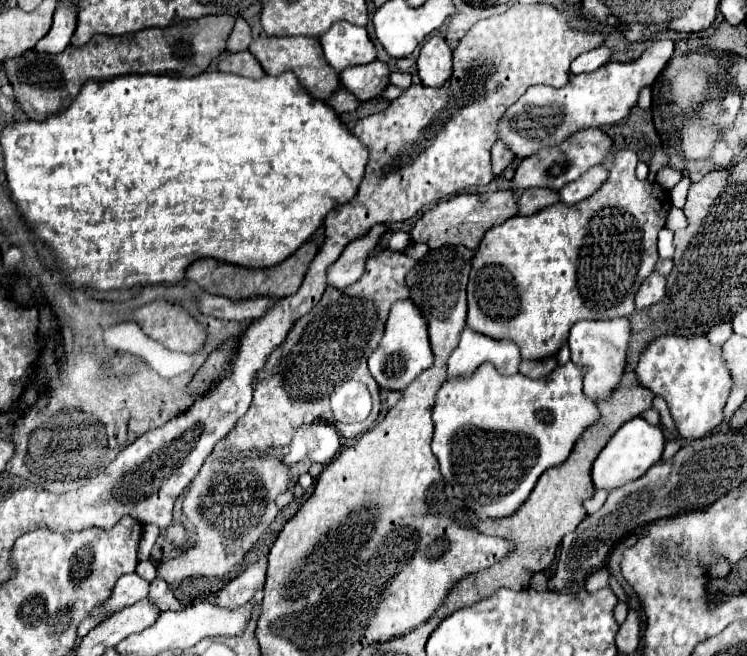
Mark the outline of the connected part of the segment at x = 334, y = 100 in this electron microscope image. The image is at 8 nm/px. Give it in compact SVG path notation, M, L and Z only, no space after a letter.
M339 88L337 92L333 92L327 100L325 100L337 114L343 114L343 112L353 112L357 106L359 106L359 100L347 92L345 88Z

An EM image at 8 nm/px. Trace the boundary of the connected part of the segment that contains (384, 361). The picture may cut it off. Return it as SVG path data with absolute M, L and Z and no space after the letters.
M399 300L391 306L385 322L385 332L379 346L369 356L369 372L377 384L385 390L405 390L423 370L433 364L433 352L429 346L427 324L417 306L411 300Z

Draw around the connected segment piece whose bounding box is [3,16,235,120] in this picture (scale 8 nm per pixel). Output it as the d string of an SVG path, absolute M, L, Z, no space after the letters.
M205 16L201 20L193 20L191 26L179 24L179 26L171 26L171 28L147 28L135 34L127 34L127 36L105 36L105 34L97 34L93 36L85 46L67 46L61 54L43 54L43 52L23 52L23 56L17 56L15 60L3 60L3 68L5 74L15 90L15 100L19 102L19 106L23 108L23 112L33 118L33 120L43 120L49 114L55 112L63 112L63 108L67 108L71 104L71 100L75 100L75 96L79 94L81 86L87 80L109 80L113 76L121 76L121 74L165 74L165 72L177 72L177 76L195 76L199 72L205 72L207 66L211 64L211 60L221 54L225 50L225 40L231 34L235 24L233 16Z

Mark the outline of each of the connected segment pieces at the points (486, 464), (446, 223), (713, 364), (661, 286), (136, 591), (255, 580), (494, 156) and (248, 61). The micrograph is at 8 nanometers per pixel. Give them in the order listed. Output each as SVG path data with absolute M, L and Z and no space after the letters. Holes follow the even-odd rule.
M573 362L539 380L523 374L503 376L491 364L483 364L473 376L441 386L433 406L433 454L455 496L481 520L515 514L539 476L563 464L581 432L599 420L599 410L583 394L581 382L583 368Z
M511 190L487 192L487 194L457 194L449 200L439 202L433 210L425 212L417 220L417 224L413 224L409 236L411 242L423 242L429 248L441 248L445 244L463 244L467 248L477 248L483 240L483 234L489 228L503 224L515 214L517 214L517 200ZM491 214L493 214L493 222L491 222Z
M665 334L655 338L643 350L635 376L655 396L665 398L681 436L687 440L707 436L723 420L723 408L731 394L731 374L721 346L711 344L707 336Z
M651 272L647 280L641 284L635 298L661 298L663 300L665 290L667 290L667 276L659 272Z
M123 574L117 580L111 598L103 606L95 608L91 616L101 616L105 612L119 612L121 608L131 606L141 598L147 598L147 592L149 592L149 582L145 578L141 578L139 574Z
M253 562L243 574L239 574L235 580L227 582L223 590L217 594L217 604L225 608L235 608L253 598L257 590L263 588L265 584L265 564L263 562Z
M495 142L493 150L491 150L491 166L493 166L493 176L501 176L501 172L511 164L515 156L511 152L507 152L507 146L503 142Z
M245 50L245 52L237 52L237 54L225 54L219 62L217 62L217 70L221 72L233 72L245 78L261 78L265 72L259 66L259 62Z

